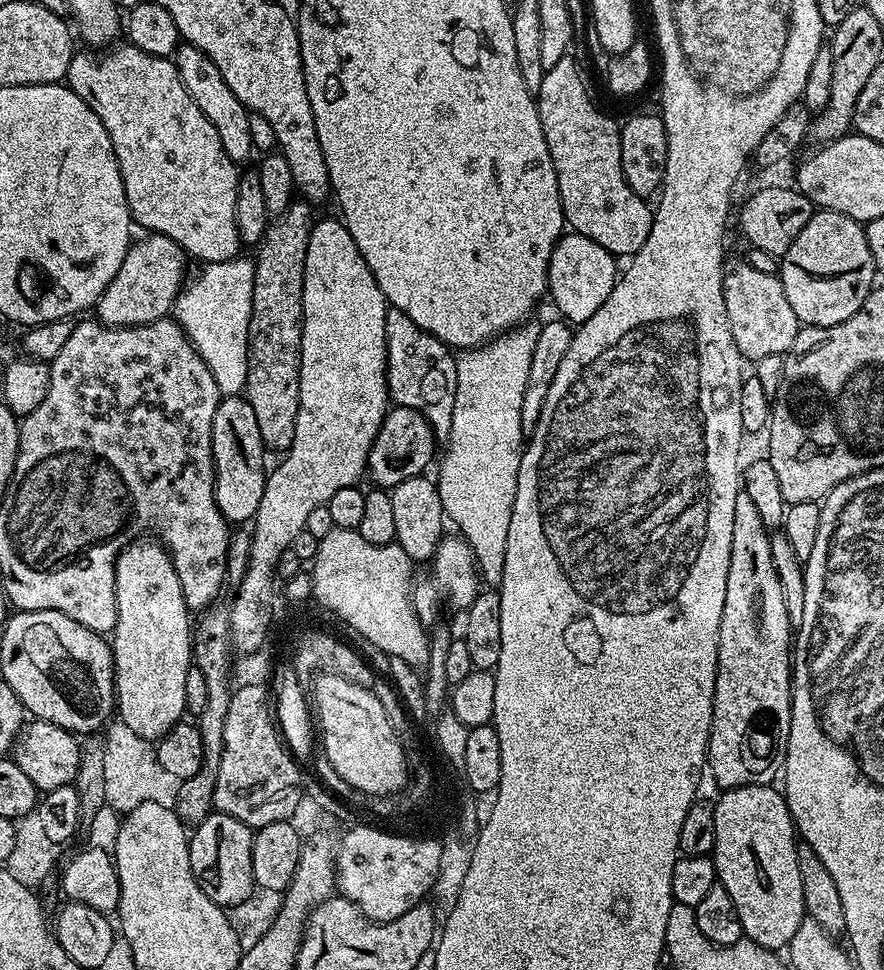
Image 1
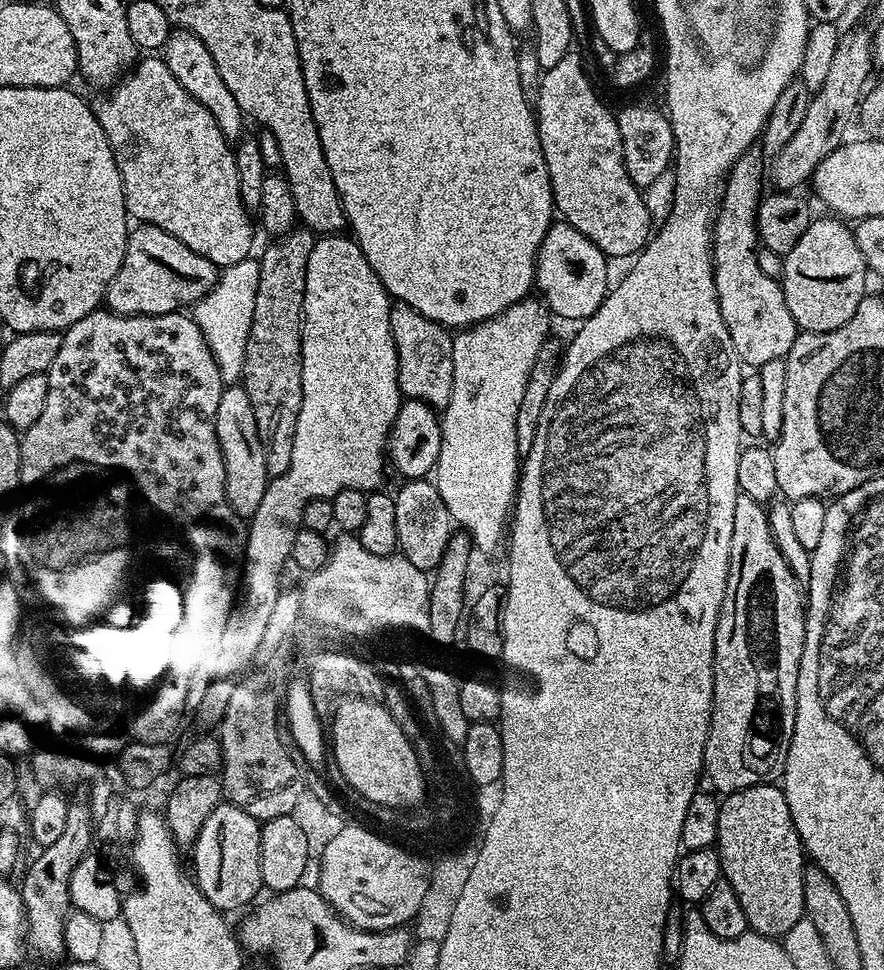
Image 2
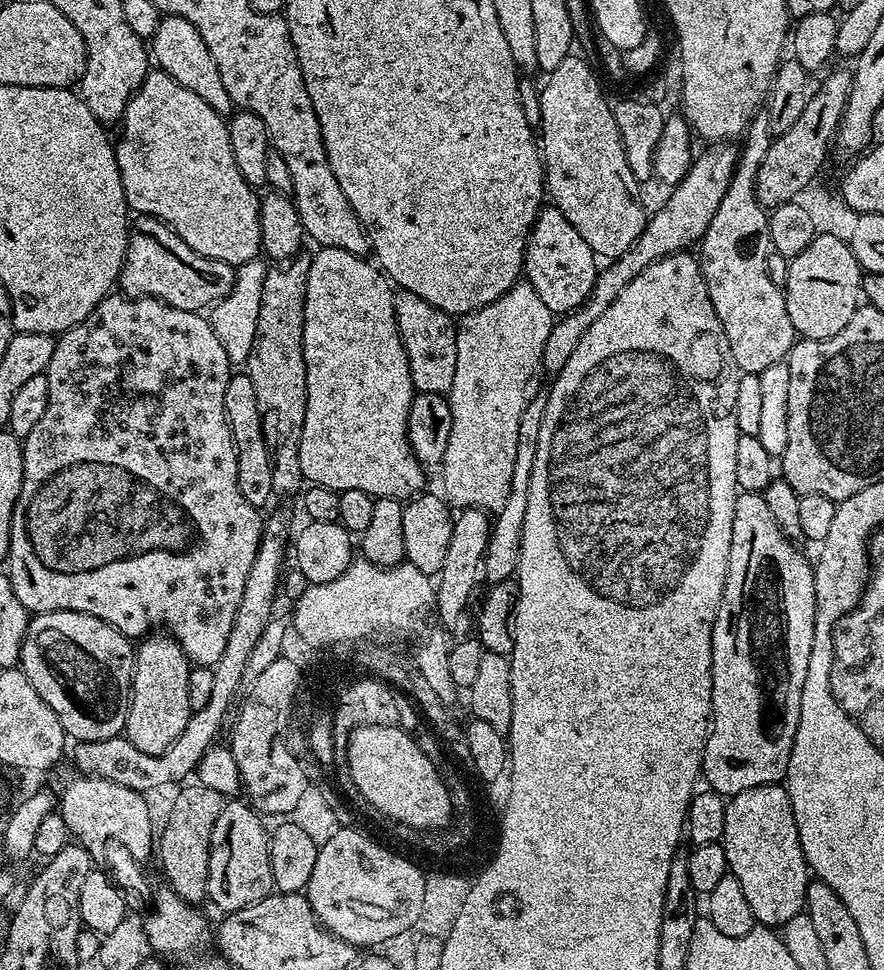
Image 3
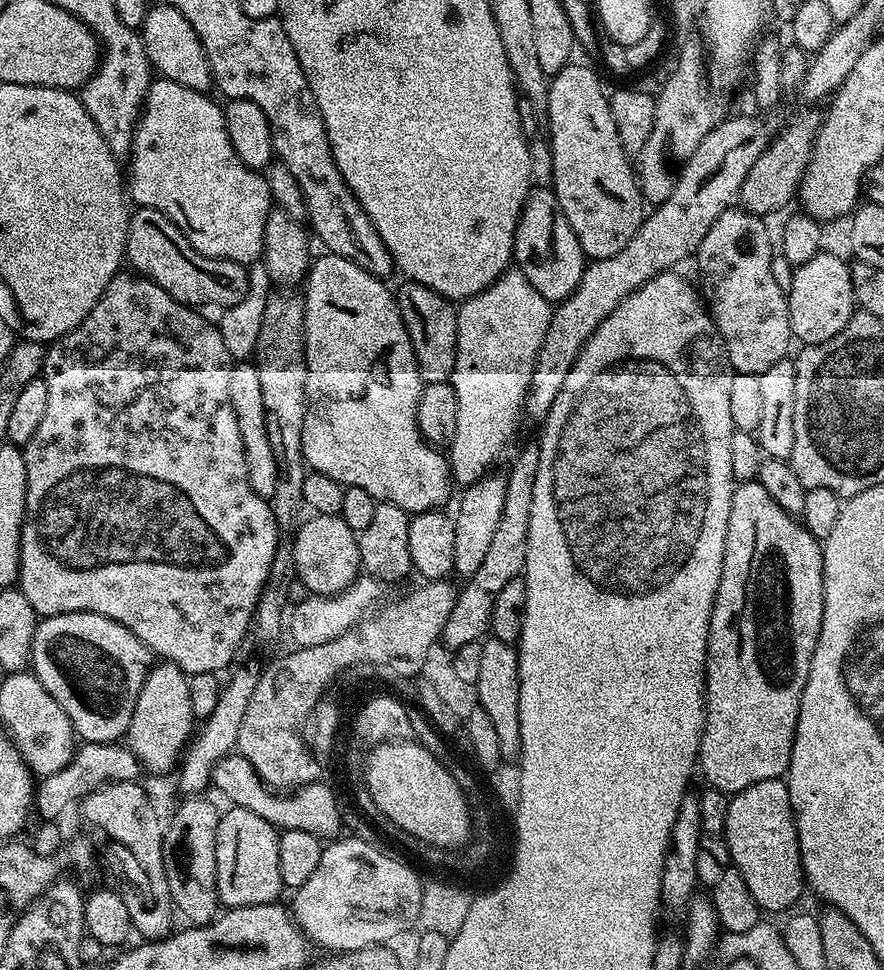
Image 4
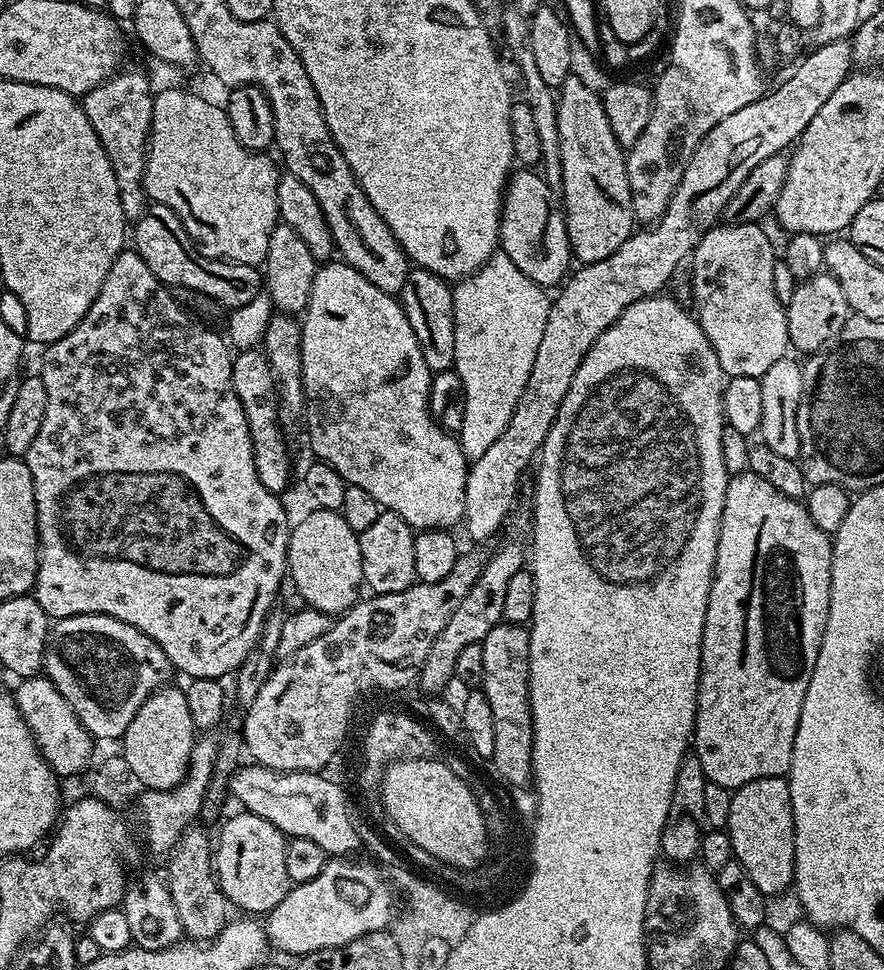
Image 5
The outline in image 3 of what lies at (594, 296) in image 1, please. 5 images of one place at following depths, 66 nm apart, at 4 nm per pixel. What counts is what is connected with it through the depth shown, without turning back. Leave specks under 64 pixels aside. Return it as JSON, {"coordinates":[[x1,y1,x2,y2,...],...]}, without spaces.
{"coordinates":[[554,206,541,207,532,224,532,233,528,236,528,245,524,251,524,271,526,283,546,302,554,314,567,314,579,308,588,300,594,290,598,275,598,257,586,246,582,234,566,222]]}

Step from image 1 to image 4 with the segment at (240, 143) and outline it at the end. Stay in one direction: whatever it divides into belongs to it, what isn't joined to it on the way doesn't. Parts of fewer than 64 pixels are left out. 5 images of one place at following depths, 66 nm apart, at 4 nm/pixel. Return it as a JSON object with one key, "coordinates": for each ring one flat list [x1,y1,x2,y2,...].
{"coordinates":[[167,2,153,3,139,33,146,46,146,58,163,79,173,80,190,90,202,93,207,93,208,87,210,89,213,87,214,81,210,62,206,58,206,50,198,34,194,34,194,26,190,26,190,22,186,22,186,18,182,18,182,14,174,10,174,6,170,6]]}

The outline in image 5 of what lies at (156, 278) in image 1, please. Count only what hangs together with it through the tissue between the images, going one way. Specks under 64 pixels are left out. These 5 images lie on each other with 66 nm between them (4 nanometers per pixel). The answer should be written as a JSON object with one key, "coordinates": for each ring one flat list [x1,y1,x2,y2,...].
{"coordinates":[[149,203,139,220,135,221,134,228,134,251,163,284,198,290,217,300,226,310,246,306,246,302,262,290,262,272,257,265,234,264,223,258,205,256,186,234,178,214,174,214,174,210,165,204]]}

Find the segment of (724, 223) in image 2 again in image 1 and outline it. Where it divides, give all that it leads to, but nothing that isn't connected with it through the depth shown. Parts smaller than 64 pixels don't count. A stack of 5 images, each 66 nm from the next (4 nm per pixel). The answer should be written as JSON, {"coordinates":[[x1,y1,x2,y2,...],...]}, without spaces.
{"coordinates":[[740,262,733,268,731,265,724,274,724,297,726,318,730,318,730,334,734,334,734,342,745,361,755,362,771,356,783,356,794,346,794,338,800,332,802,325,786,298,786,290,782,286,779,275,762,274,762,270,754,270,754,266,746,262]]}

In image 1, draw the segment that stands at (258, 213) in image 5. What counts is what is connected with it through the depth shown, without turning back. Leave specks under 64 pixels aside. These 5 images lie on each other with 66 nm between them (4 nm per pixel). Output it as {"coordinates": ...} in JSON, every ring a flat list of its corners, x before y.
{"coordinates":[[121,44,121,48,113,47,108,50,113,52,103,54,92,50,77,51,68,67,66,84,82,98,82,102,86,102,86,106,90,106,90,110,94,110,94,114,98,114,102,126,106,126,110,134,133,221,139,227,141,224,148,228,144,230,149,233,178,242,193,261,217,264,237,259,239,252,236,251,242,248,234,218,234,202,241,178,241,173,236,172,237,161,222,150,218,130,210,126,210,118,206,118,206,114,194,106,194,98,186,94,186,86,182,86,175,63,167,56,146,54,133,44]]}

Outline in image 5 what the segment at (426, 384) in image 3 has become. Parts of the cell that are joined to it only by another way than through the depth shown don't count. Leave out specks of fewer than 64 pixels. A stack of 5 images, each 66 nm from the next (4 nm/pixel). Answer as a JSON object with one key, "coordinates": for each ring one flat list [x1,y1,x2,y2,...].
{"coordinates":[[413,267,406,274,406,282,398,294,400,305,404,308,406,318,410,322,410,330,414,330,414,338,418,338,418,350,422,350,422,358,426,358,426,366,433,374,447,372,456,363,454,358,454,302,449,281,426,270]]}

